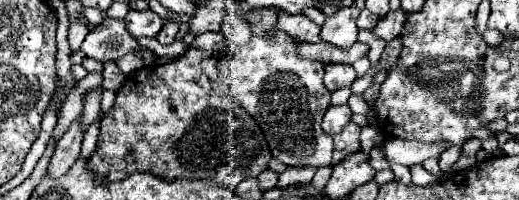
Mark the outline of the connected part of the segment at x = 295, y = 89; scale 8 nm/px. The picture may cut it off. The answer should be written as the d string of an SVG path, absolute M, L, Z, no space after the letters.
M274 27L270 33L272 37L252 35L246 45L230 43L232 53L228 57L220 57L218 61L220 87L230 99L238 101L242 109L246 109L246 113L250 113L256 119L268 141L272 157L280 159L286 165L314 165L314 167L330 165L334 143L332 137L324 133L320 127L324 111L330 105L330 91L322 83L324 65L320 61L298 59L292 37L288 33L282 33L282 29Z

